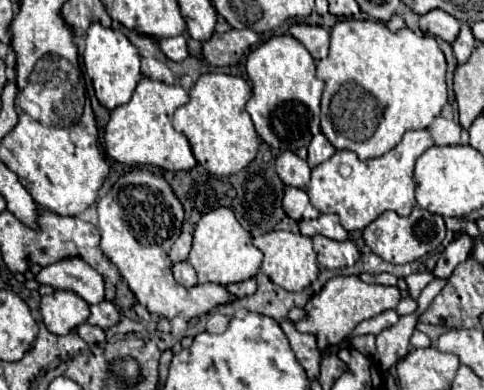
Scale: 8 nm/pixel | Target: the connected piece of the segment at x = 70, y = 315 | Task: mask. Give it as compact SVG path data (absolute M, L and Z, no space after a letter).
M54 291L42 297L40 313L50 333L68 335L88 319L90 305L72 291Z

